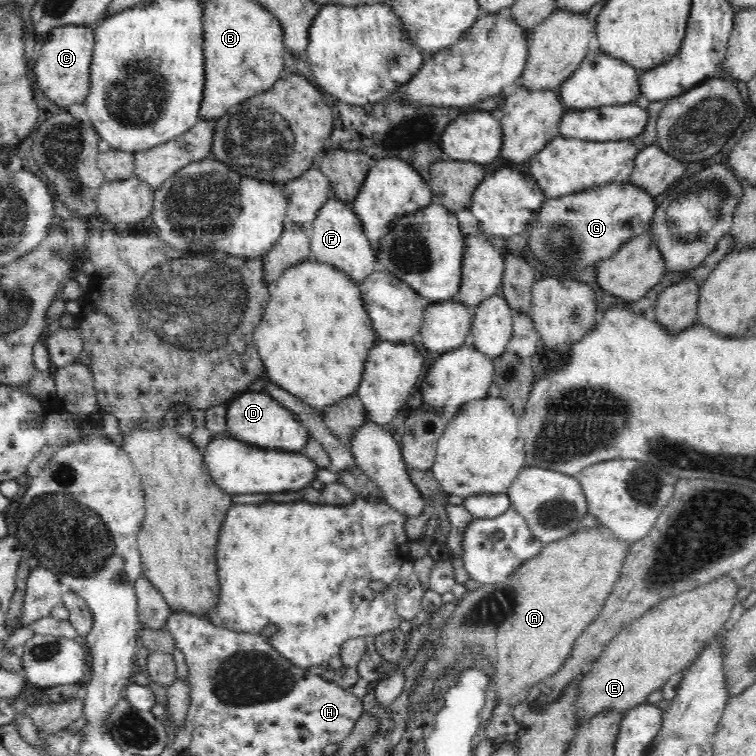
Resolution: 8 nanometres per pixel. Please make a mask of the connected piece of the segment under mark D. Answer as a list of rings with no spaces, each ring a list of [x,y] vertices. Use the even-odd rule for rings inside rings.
[[[245,391],[232,400],[226,412],[227,432],[232,438],[261,448],[300,453],[311,438],[309,430],[296,420],[294,413],[266,392]]]

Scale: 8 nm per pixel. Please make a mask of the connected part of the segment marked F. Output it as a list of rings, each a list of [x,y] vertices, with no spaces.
[[[336,198],[328,199],[318,211],[316,218],[307,225],[307,229],[310,247],[316,261],[340,269],[357,284],[378,268],[375,251],[370,246],[362,221],[358,219],[351,204]]]

